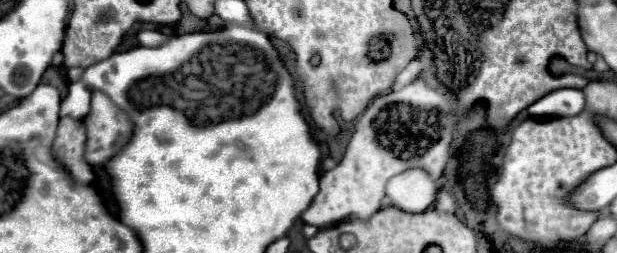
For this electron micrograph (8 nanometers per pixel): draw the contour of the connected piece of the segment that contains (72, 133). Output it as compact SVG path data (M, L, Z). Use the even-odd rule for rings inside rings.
M62 117L60 125L58 125L56 139L54 139L52 153L70 171L74 181L92 183L94 171L84 161L84 147L86 147L86 125L84 125L84 121L76 121L72 117Z

